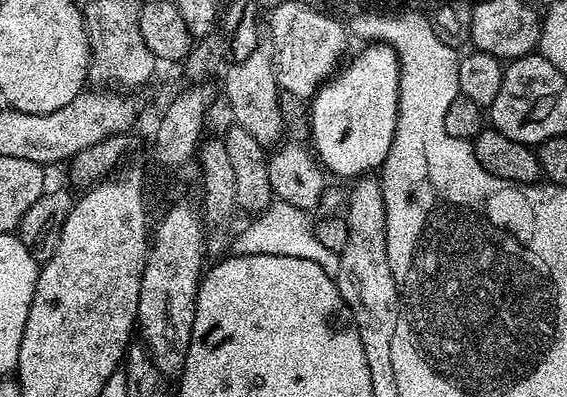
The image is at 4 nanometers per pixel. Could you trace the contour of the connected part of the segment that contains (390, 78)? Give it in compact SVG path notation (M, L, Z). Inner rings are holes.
M375 42L364 48L348 66L343 65L321 85L309 107L310 140L317 159L329 173L351 178L383 165L396 133L400 95L396 52L388 44Z

